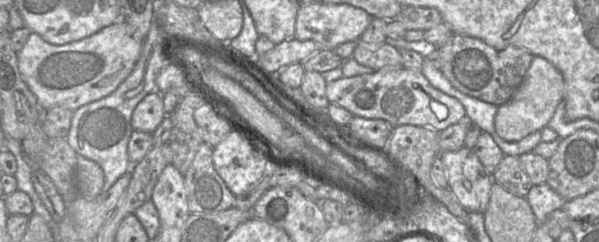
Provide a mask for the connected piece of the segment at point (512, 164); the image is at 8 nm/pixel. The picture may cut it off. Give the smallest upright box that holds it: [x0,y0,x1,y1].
[492,155,533,197]

